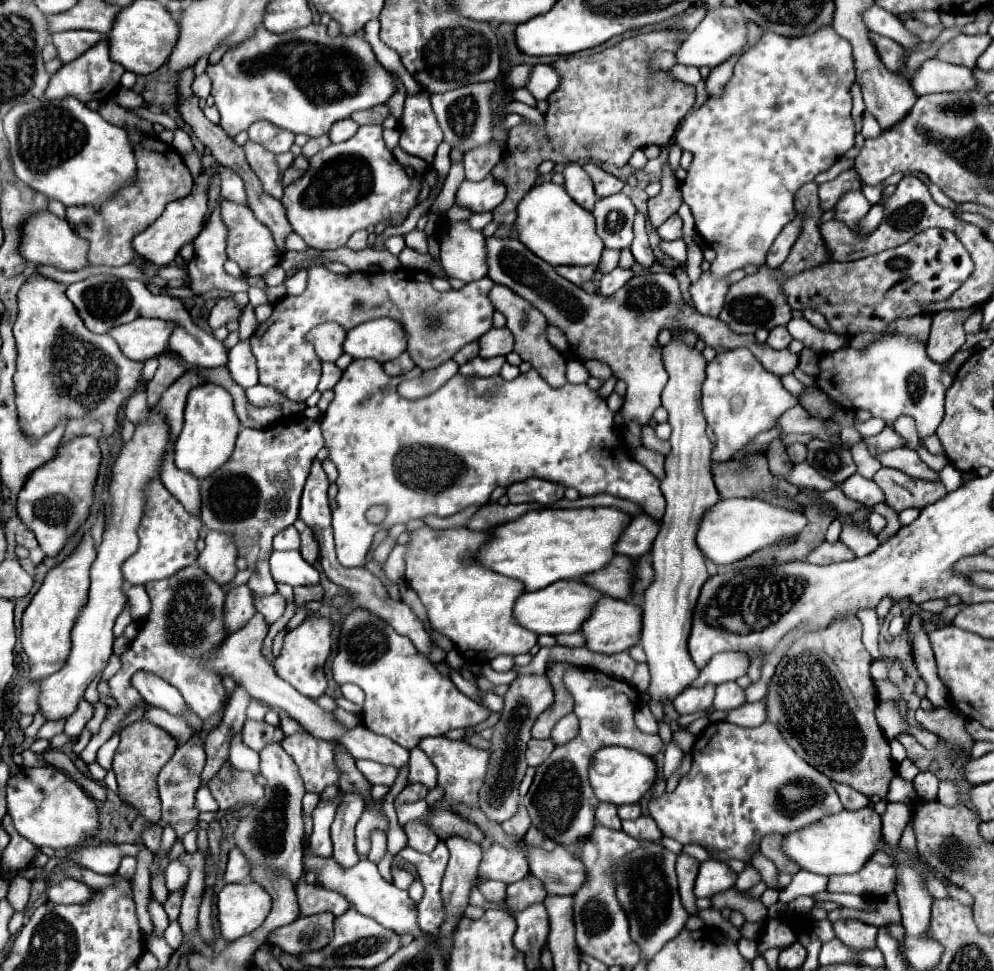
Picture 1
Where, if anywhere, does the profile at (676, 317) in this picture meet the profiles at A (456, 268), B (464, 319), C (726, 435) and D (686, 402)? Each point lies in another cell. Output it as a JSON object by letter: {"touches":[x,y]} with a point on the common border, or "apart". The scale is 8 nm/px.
{"A":{"touches":[486,256]},"B":{"touches":[491,279]},"C":{"touches":[755,358]},"D":{"touches":[667,375]}}

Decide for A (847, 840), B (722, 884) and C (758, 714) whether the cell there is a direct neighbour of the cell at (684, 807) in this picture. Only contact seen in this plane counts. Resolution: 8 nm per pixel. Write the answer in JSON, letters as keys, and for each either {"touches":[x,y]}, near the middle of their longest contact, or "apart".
{"A":{"touches":[813,822]},"B":{"touches":[718,859]},"C":{"touches":[744,726]}}

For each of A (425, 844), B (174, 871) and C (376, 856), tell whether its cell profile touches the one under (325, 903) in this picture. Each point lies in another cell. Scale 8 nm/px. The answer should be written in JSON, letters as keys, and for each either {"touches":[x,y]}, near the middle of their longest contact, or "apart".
{"A":"apart","B":"apart","C":"apart"}

